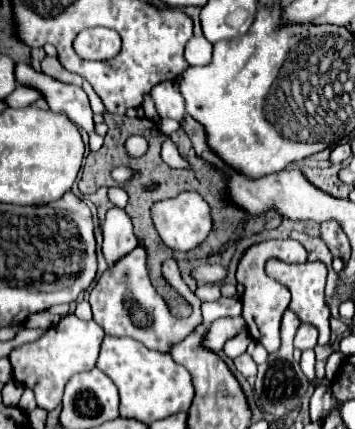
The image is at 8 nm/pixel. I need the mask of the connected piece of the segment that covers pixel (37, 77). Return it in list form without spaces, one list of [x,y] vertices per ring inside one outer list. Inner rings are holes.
[[[16,64],[16,80],[20,84],[40,90],[52,112],[64,112],[76,126],[84,128],[90,134],[90,144],[88,144],[90,150],[96,152],[98,148],[102,148],[104,138],[94,134],[92,108],[82,88],[72,84],[62,84],[50,76],[44,76],[28,64]]]

